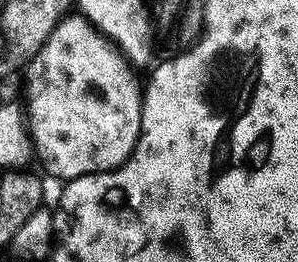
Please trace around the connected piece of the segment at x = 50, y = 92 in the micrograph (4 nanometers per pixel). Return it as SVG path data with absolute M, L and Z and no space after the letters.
M71 17L59 21L43 46L43 75L31 82L31 99L25 115L34 153L53 177L64 180L118 168L133 152L143 115L141 82L131 71L132 63L86 18Z

